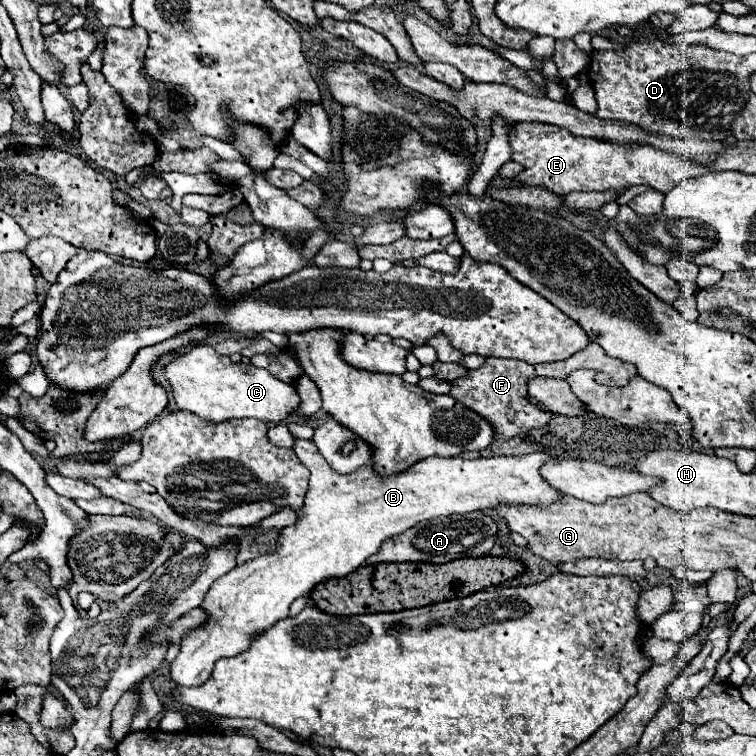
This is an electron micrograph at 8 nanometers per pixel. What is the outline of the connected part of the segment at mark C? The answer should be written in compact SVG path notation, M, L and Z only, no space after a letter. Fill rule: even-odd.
M196 346L166 368L166 378L172 386L178 408L190 410L204 420L224 422L232 418L258 418L278 424L294 414L300 406L300 396L292 384L280 382L268 370L252 364L236 364L228 356L218 354L212 346Z

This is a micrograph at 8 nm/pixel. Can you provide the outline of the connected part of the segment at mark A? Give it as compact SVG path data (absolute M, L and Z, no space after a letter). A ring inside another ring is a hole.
M468 512L438 520L428 520L426 524L418 524L410 530L406 530L402 536L396 536L394 540L386 540L382 544L382 552L370 556L368 564L378 562L430 562L430 564L446 564L458 558L478 558L486 556L492 546L496 544L498 524L484 512Z

